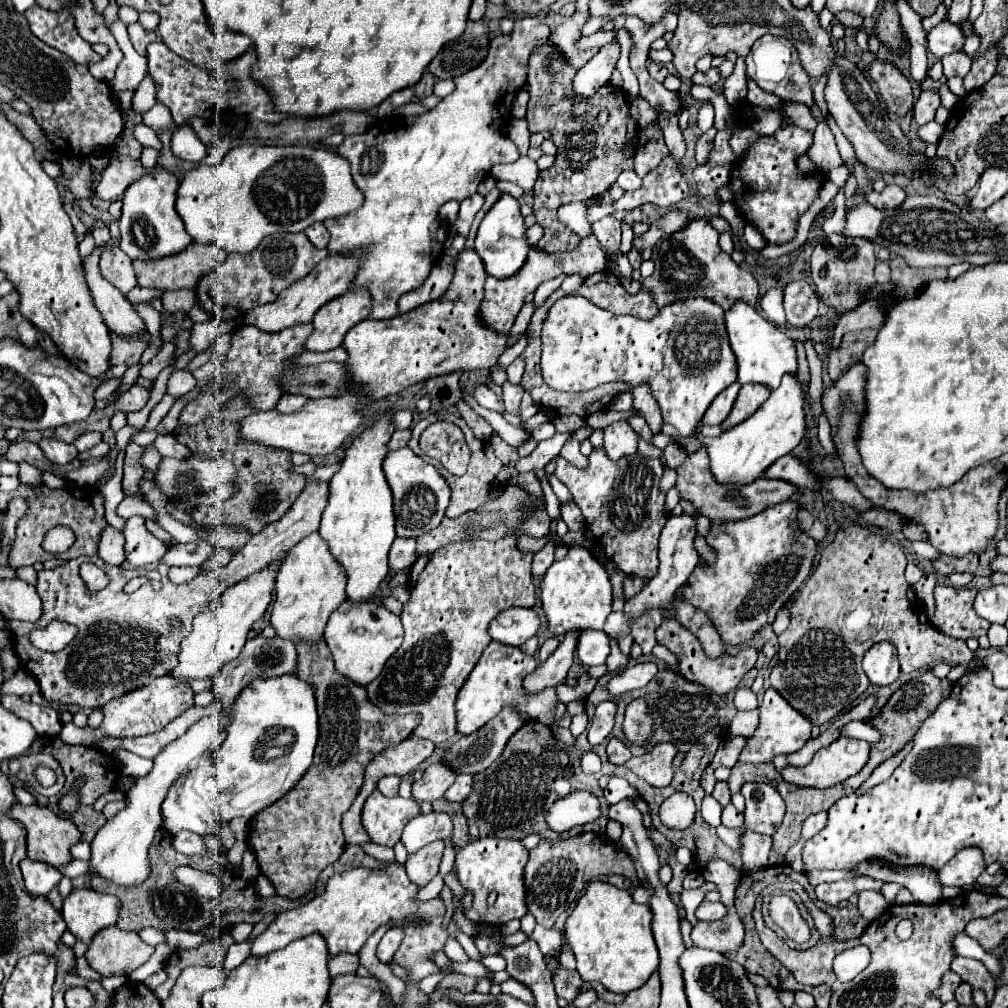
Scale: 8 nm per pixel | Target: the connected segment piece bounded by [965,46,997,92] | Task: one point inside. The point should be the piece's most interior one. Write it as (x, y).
(983, 67)

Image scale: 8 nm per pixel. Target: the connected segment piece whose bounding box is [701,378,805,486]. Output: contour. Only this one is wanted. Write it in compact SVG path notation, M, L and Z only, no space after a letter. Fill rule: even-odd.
M783 378L781 386L771 392L767 402L739 426L721 432L717 438L701 438L701 444L709 456L709 470L719 484L745 486L759 478L781 456L789 454L795 444L801 442L805 432L803 412L803 388L797 378Z

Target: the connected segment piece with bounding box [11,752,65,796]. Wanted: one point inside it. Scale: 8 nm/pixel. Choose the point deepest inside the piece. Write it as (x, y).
(23, 767)

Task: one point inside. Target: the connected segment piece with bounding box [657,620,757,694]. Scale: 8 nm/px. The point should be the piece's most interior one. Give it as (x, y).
(721, 676)

